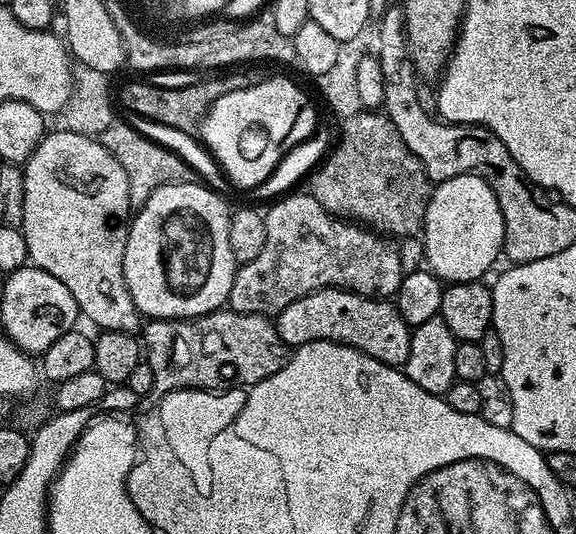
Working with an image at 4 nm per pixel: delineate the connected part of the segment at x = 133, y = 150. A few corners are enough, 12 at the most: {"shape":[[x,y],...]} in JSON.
{"shape":[[116,119],[100,143],[127,171],[129,204],[194,184],[175,151]]}

